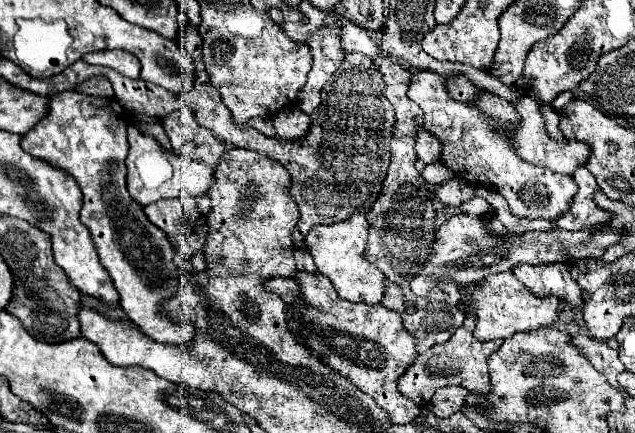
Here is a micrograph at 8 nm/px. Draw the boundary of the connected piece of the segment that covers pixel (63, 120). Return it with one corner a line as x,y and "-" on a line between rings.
73,90
49,94
47,98
47,114
33,130
21,136
21,148
35,158
43,158
49,164
63,168
77,180
83,192
79,220
93,238
99,262
109,272
125,314
157,342
187,346
195,332
191,330
191,324
177,326
159,312
159,302
175,296
175,290
179,288
179,272
173,264
171,242
163,238
163,232
157,226
147,222
143,206
133,206
133,210
131,206
125,206
131,204
131,196
125,188
125,158
129,150
127,110
115,98
93,98

